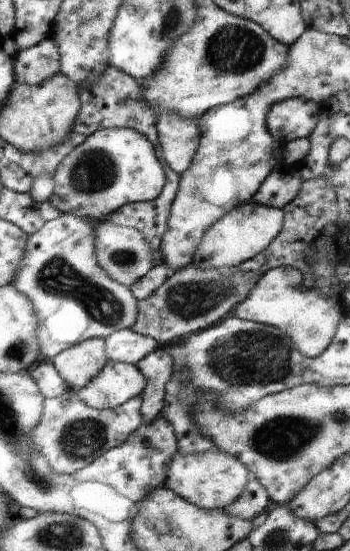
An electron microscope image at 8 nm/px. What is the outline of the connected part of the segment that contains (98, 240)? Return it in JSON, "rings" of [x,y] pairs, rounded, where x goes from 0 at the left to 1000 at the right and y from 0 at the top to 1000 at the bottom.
{"rings":[[[306,396],[300,405],[274,403],[271,412],[277,412],[269,426],[274,470],[283,483],[294,485],[317,506],[334,508],[351,519],[374,521],[409,506],[443,481],[437,456],[420,445],[420,437],[409,434],[403,419],[374,412],[326,408],[311,405]]]}

